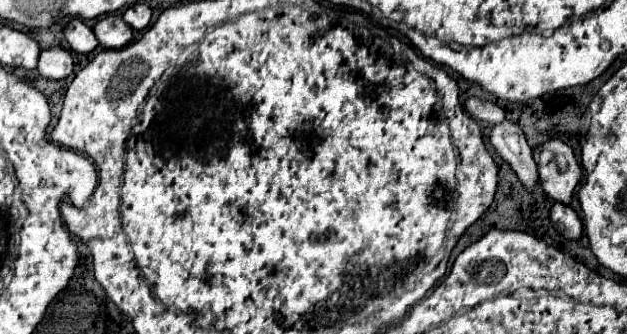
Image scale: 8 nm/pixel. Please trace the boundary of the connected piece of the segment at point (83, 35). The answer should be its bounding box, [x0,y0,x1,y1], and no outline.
[63,19,97,53]

